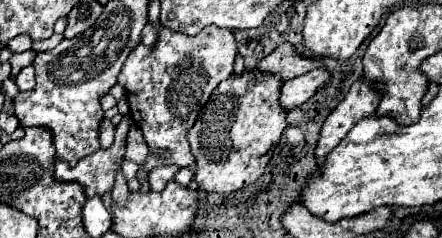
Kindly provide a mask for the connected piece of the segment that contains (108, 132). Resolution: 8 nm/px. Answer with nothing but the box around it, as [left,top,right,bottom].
[100,118,114,148]

